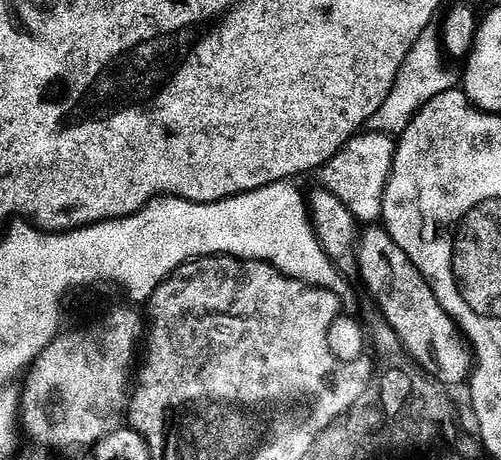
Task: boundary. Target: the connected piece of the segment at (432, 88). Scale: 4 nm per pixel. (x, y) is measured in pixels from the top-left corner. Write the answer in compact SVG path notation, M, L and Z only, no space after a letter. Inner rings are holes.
M429 32L419 38L411 49L409 58L403 61L402 68L395 80L395 86L390 96L383 102L382 108L367 124L367 129L372 132L384 131L385 133L400 134L412 121L414 115L420 111L425 104L434 98L453 89L457 85L458 78L453 72L446 68L442 62L438 40L435 33Z

